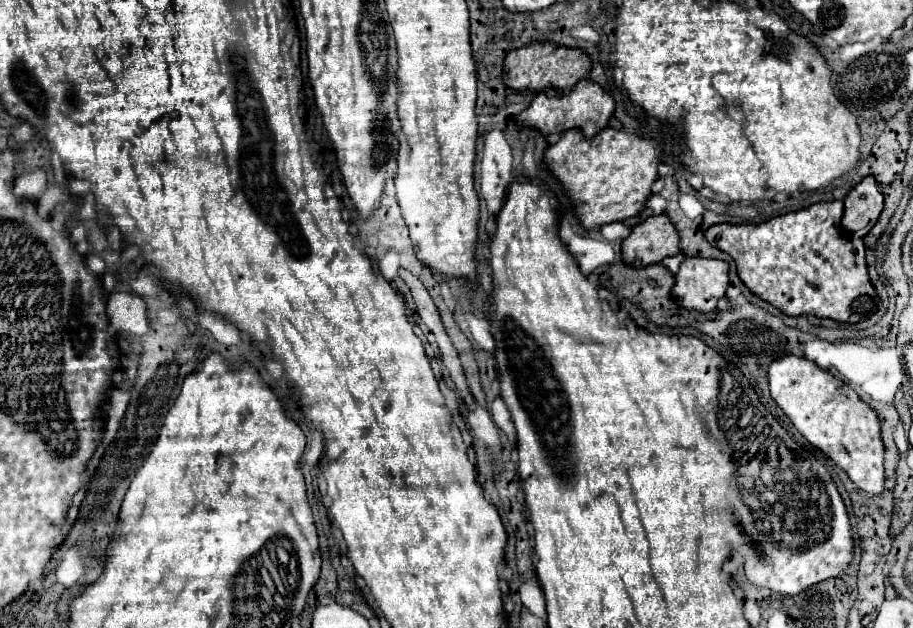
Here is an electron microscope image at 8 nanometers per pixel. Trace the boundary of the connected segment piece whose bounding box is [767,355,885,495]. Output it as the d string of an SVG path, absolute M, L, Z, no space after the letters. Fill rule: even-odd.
M785 355L767 369L767 381L773 401L783 409L795 429L829 459L833 459L849 479L865 493L877 495L883 489L883 455L881 429L877 413L863 403L857 393L829 371L797 355Z

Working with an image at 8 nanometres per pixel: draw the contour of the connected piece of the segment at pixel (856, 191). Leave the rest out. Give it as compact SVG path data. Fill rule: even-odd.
M863 177L843 199L845 211L841 227L847 231L859 231L877 223L883 209L883 195L873 177Z

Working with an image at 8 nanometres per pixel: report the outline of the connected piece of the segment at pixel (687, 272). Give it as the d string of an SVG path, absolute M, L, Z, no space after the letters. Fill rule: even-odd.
M687 257L675 275L671 297L685 309L713 311L729 287L729 265L719 259Z

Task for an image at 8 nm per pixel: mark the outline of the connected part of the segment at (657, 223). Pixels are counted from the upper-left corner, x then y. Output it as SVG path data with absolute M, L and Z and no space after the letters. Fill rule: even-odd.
M651 215L623 241L621 257L627 265L647 267L679 253L679 235L667 215Z

